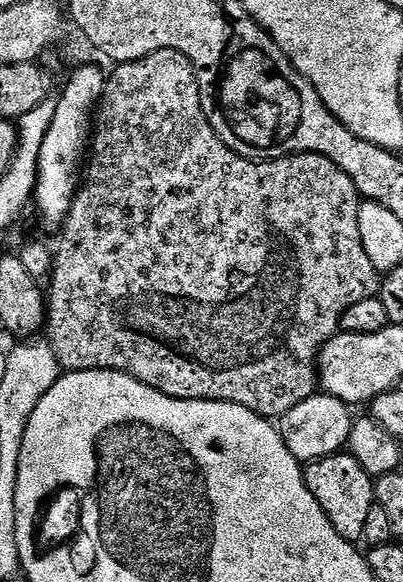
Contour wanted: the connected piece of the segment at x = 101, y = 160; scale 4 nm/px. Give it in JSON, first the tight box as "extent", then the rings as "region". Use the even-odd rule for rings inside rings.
{"extent":[48,51,380,420],"region":[[[152,51],[148,57],[137,59],[131,63],[120,63],[113,68],[106,84],[104,111],[106,116],[96,127],[92,139],[92,155],[94,151],[94,170],[87,170],[84,177],[90,180],[90,191],[94,195],[146,195],[146,179],[150,179],[150,215],[74,215],[71,211],[66,215],[62,231],[62,240],[58,243],[58,251],[54,255],[52,276],[48,285],[48,342],[58,358],[59,368],[63,372],[71,371],[119,371],[131,375],[144,385],[177,399],[207,399],[221,403],[244,405],[244,409],[252,409],[264,419],[281,420],[300,401],[315,394],[319,386],[318,356],[330,339],[339,334],[342,315],[365,299],[375,298],[380,291],[380,273],[372,265],[368,253],[360,237],[360,213],[364,210],[364,199],[359,194],[359,184],[354,175],[337,167],[331,159],[323,155],[313,155],[307,151],[300,155],[286,155],[283,159],[266,159],[255,161],[237,155],[232,149],[220,141],[220,137],[210,127],[204,125],[200,129],[208,129],[200,133],[200,137],[184,137],[186,125],[180,121],[176,111],[176,133],[170,135],[166,129],[152,129],[146,133],[144,102],[153,104],[156,93],[162,97],[170,95],[170,75],[178,79],[178,95],[187,95],[198,91],[198,80],[194,75],[194,67],[179,51]],[[164,77],[163,84],[154,86],[154,81]]]}

